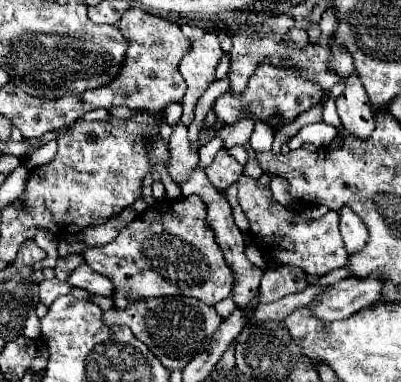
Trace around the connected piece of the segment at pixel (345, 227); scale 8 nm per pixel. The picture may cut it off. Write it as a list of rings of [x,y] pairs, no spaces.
[[[344,207],[340,211],[340,233],[342,233],[342,239],[344,239],[344,247],[350,255],[358,253],[368,241],[366,225],[362,223],[362,219],[350,207]]]

